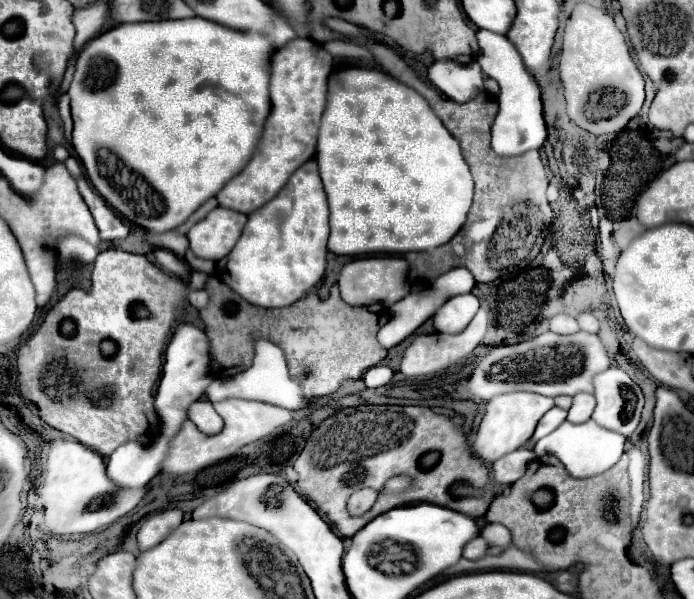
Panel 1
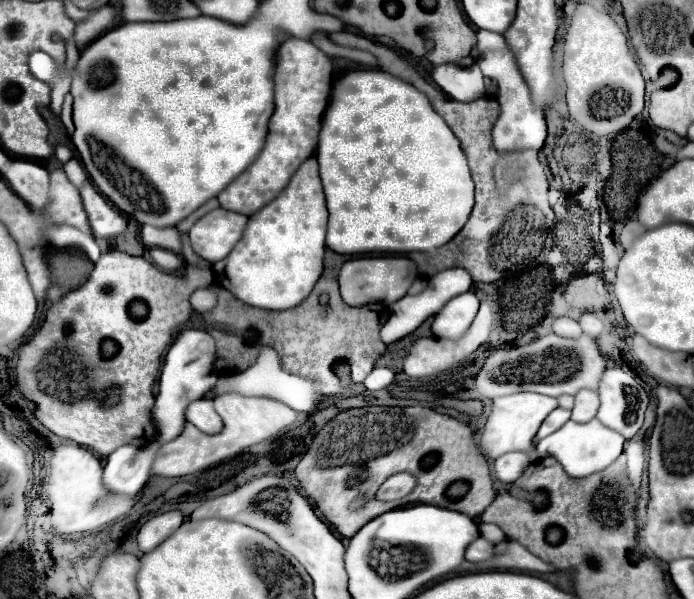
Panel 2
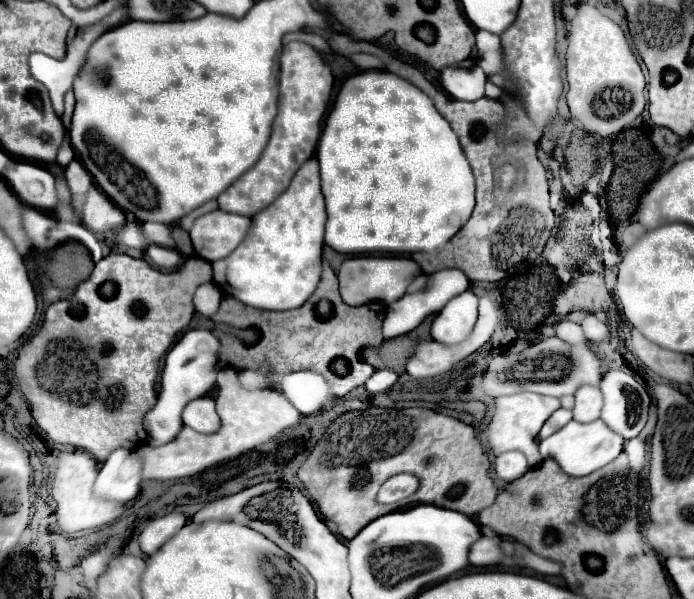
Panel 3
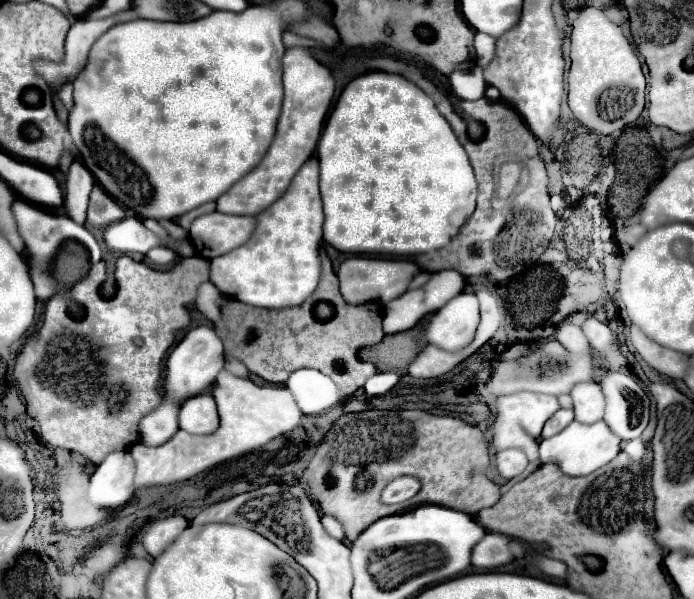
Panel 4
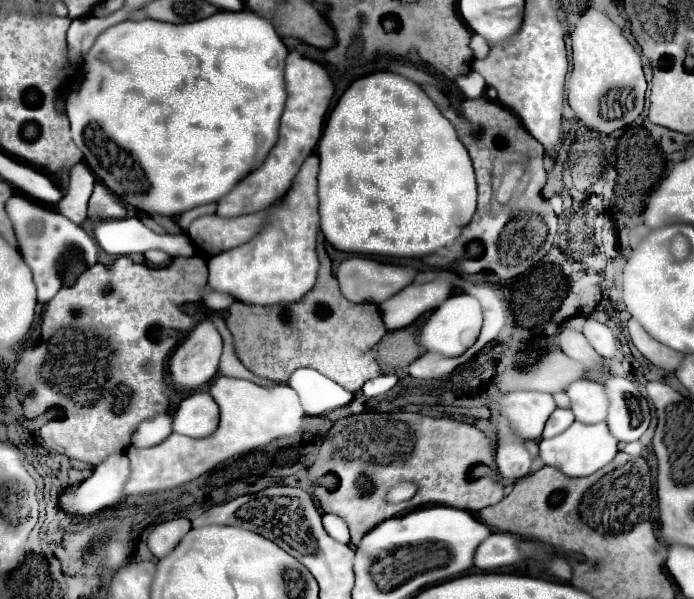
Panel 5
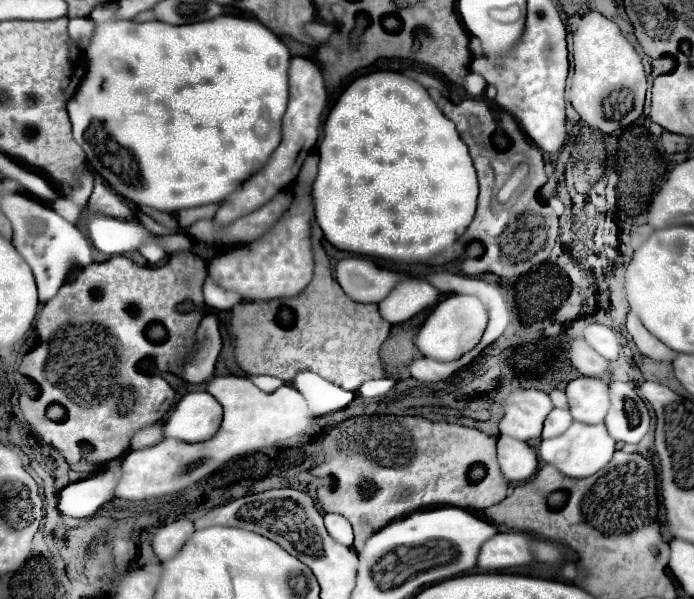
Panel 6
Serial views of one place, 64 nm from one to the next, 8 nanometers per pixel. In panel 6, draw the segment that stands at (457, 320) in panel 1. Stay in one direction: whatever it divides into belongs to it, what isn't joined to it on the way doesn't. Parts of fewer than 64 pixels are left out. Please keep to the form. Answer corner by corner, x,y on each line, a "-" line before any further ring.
446,296
426,318
422,324
418,336
416,336
416,348
422,352
422,356
428,356
432,360
458,360
466,352
470,352
482,338
484,330
488,326
488,312
484,304
476,296

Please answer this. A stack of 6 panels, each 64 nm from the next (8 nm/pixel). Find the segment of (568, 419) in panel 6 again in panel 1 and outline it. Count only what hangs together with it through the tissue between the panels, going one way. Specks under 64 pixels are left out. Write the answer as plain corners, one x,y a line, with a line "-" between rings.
552,408
552,410
548,410
548,412
542,416
542,420
538,422
538,428
536,428
536,432
534,432
530,444
538,442
540,438
544,438
544,436
550,434
552,430
556,430
556,428
566,420
566,416
568,416
568,410
562,410
562,408

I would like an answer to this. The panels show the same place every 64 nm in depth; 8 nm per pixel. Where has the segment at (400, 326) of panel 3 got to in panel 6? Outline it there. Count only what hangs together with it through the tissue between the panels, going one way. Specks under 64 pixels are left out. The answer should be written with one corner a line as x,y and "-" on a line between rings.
412,276
402,280
378,306
384,320
390,324
400,324
410,320
420,310
434,306
438,296
440,292
434,286
430,286
426,280
420,280
418,276

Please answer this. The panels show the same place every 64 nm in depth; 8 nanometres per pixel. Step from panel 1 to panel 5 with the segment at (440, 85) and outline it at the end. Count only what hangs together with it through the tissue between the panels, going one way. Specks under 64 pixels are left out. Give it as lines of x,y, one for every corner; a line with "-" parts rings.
468,72
468,74
456,78
456,86
462,90
462,94
466,98
480,98
484,94
486,82
478,72

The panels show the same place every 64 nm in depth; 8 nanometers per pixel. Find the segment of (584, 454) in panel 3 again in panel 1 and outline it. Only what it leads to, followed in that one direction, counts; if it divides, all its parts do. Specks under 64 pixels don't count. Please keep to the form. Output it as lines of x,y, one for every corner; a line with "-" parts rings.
588,420
584,424
562,422
554,432
544,436
534,446
534,452
538,456
544,456
544,454
556,456
564,464
564,468
570,472
570,476
574,476
574,478
590,478
590,476
606,472
620,460
620,456
624,452
624,442
626,442
624,436
620,436
618,432
600,428
594,420

